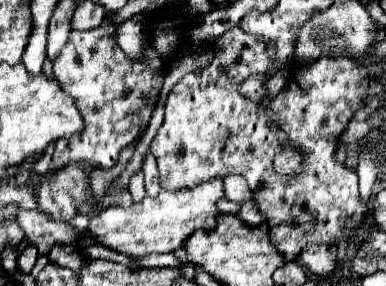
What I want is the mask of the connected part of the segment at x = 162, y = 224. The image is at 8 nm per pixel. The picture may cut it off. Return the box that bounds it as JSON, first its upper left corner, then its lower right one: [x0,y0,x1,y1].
[87,178,223,258]

